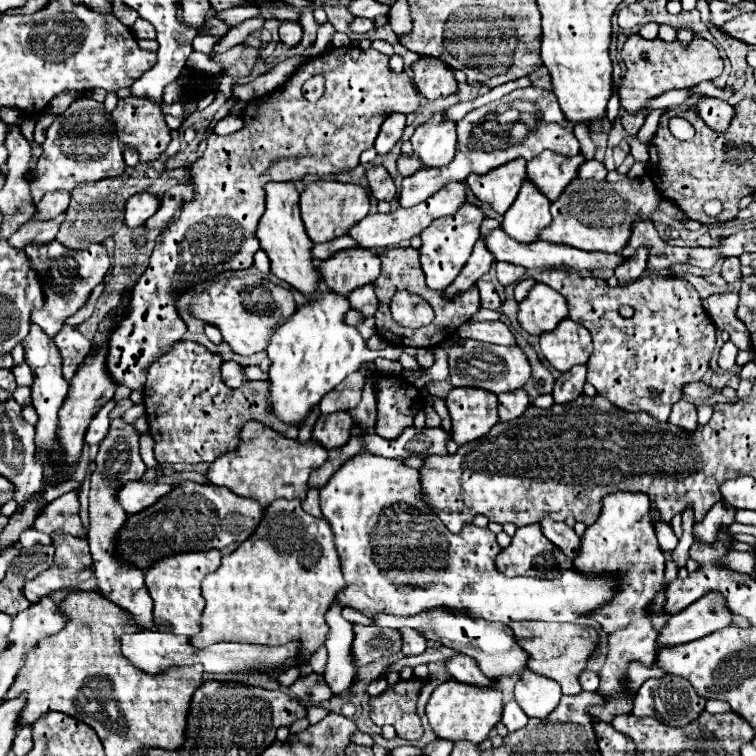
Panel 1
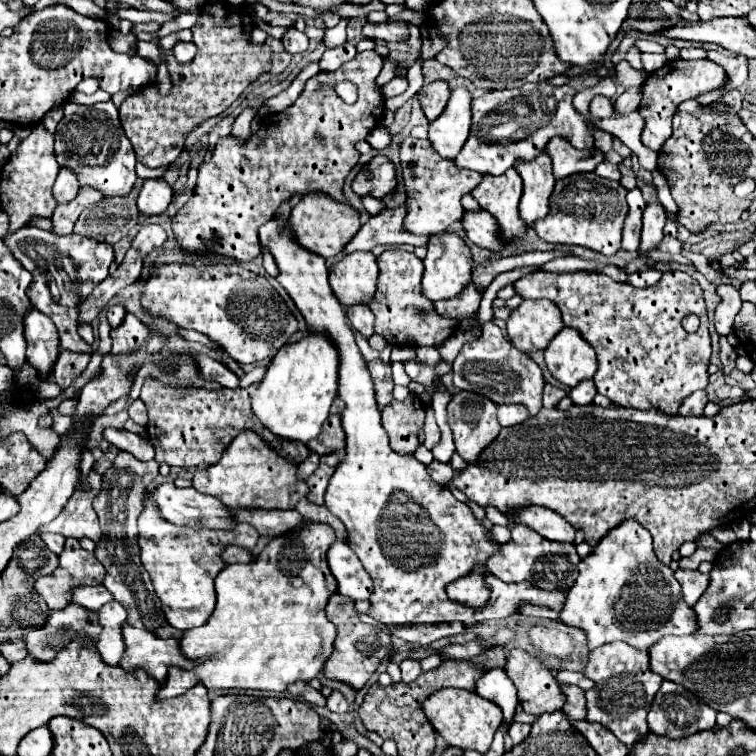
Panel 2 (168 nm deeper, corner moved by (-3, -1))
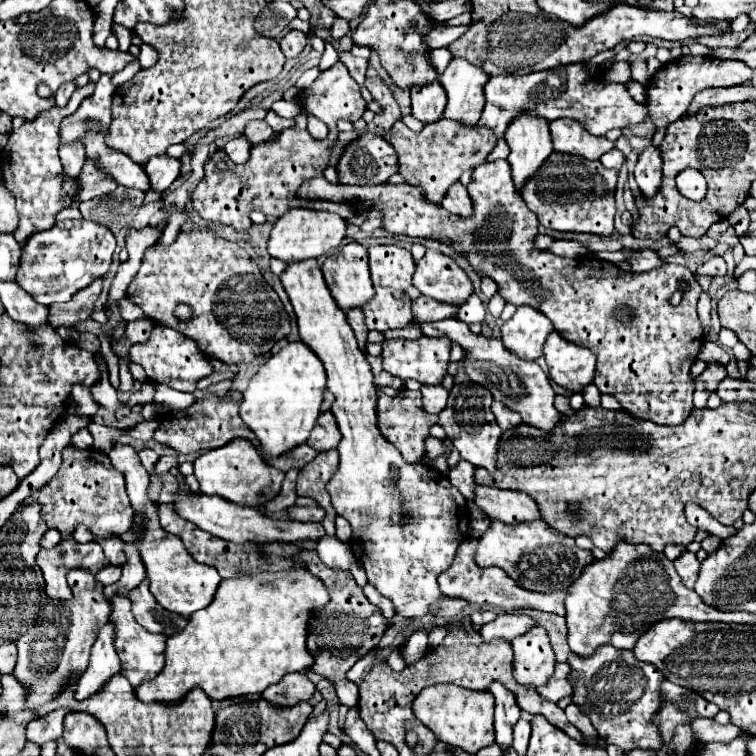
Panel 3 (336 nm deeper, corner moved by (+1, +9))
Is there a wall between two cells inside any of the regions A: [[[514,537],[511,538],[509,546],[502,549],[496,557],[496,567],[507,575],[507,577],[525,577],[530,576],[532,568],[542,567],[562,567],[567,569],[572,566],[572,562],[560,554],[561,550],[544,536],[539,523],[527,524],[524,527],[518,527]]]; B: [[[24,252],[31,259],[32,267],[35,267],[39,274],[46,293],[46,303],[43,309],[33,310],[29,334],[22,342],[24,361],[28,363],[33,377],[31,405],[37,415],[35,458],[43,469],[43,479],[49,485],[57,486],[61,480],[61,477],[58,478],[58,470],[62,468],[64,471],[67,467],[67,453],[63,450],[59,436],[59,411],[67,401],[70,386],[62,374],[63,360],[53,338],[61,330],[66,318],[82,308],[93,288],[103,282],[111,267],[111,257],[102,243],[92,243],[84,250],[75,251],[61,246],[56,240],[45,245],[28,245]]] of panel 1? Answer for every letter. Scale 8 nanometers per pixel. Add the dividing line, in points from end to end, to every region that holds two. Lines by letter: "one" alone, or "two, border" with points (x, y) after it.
A: one
B: two, border (31, 323), (35, 323), (52, 339)

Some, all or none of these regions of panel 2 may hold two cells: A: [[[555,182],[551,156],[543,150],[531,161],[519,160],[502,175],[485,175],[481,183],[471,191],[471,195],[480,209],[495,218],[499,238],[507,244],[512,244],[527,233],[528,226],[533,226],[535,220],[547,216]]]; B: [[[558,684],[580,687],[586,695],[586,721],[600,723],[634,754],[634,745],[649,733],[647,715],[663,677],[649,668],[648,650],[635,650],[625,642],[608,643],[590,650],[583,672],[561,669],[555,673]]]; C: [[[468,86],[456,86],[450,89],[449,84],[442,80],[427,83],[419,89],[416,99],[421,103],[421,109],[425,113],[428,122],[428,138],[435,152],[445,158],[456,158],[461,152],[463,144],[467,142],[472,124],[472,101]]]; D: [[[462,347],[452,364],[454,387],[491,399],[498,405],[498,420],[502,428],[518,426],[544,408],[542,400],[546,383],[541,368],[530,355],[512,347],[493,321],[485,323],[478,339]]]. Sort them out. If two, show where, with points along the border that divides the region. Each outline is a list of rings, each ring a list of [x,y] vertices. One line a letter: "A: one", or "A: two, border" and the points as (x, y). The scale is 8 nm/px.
A: two, border (514, 167), (522, 184), (520, 199), (517, 205), (518, 213), (528, 225)
B: two, border (581, 672), (593, 683), (586, 692)
C: two, border (451, 89), (442, 112), (428, 124)
D: two, border (498, 405), (504, 403), (522, 405), (530, 415)

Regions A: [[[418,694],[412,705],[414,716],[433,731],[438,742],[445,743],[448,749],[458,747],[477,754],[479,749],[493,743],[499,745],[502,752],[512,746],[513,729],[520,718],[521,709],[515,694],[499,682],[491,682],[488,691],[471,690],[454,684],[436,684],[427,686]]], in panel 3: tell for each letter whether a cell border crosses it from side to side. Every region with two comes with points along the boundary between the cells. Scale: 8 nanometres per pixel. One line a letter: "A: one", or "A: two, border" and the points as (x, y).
A: two, border (487, 691), (493, 698), (493, 733), (495, 742)

